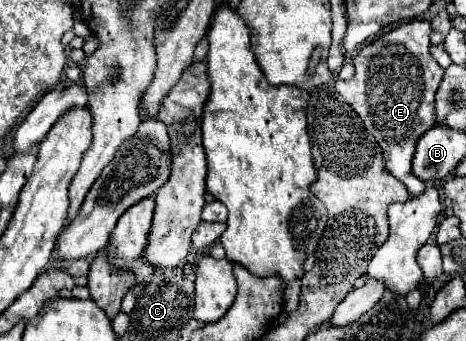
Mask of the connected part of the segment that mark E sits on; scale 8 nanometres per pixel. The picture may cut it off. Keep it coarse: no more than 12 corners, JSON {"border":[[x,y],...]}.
{"border":[[403,22],[353,58],[335,90],[411,196],[443,70],[431,24]]}

